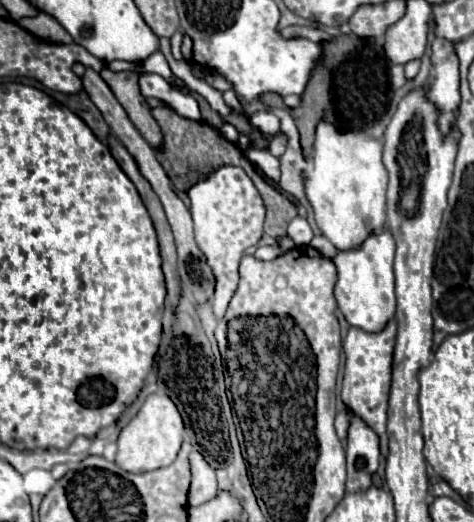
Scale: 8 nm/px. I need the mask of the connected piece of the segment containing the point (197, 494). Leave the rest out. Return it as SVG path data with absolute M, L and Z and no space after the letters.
M201 453L191 456L193 479L188 492L188 506L198 506L213 499L218 494L215 471L203 460Z

